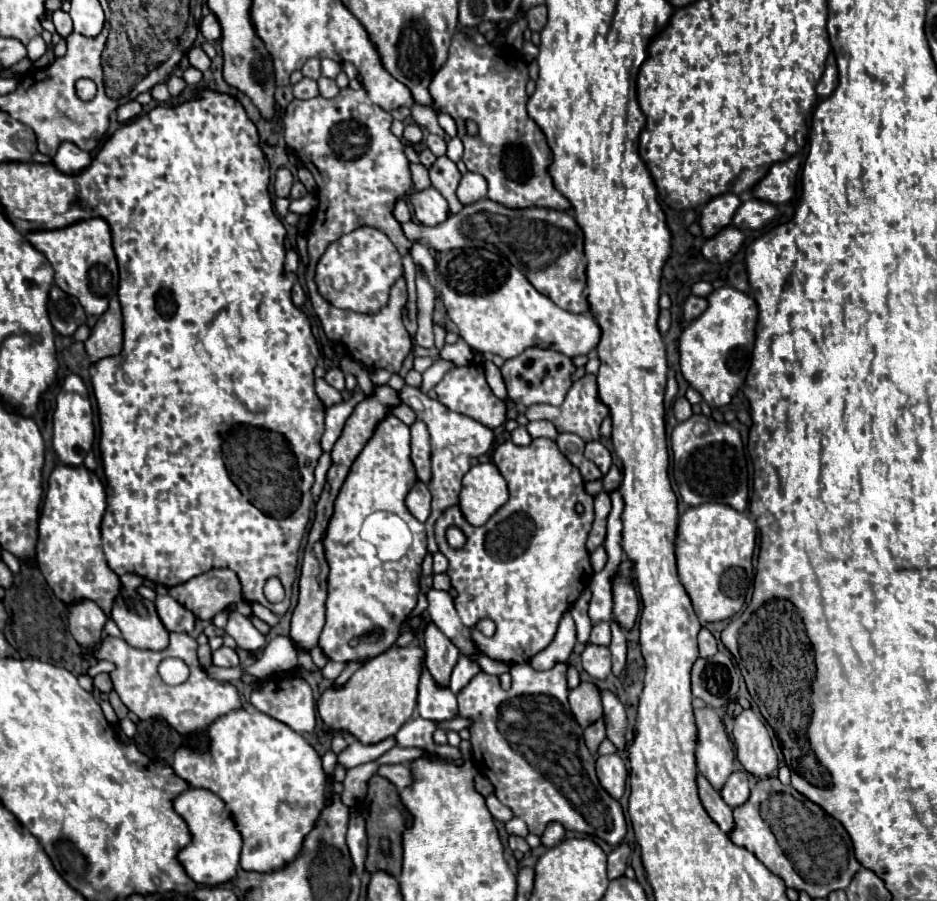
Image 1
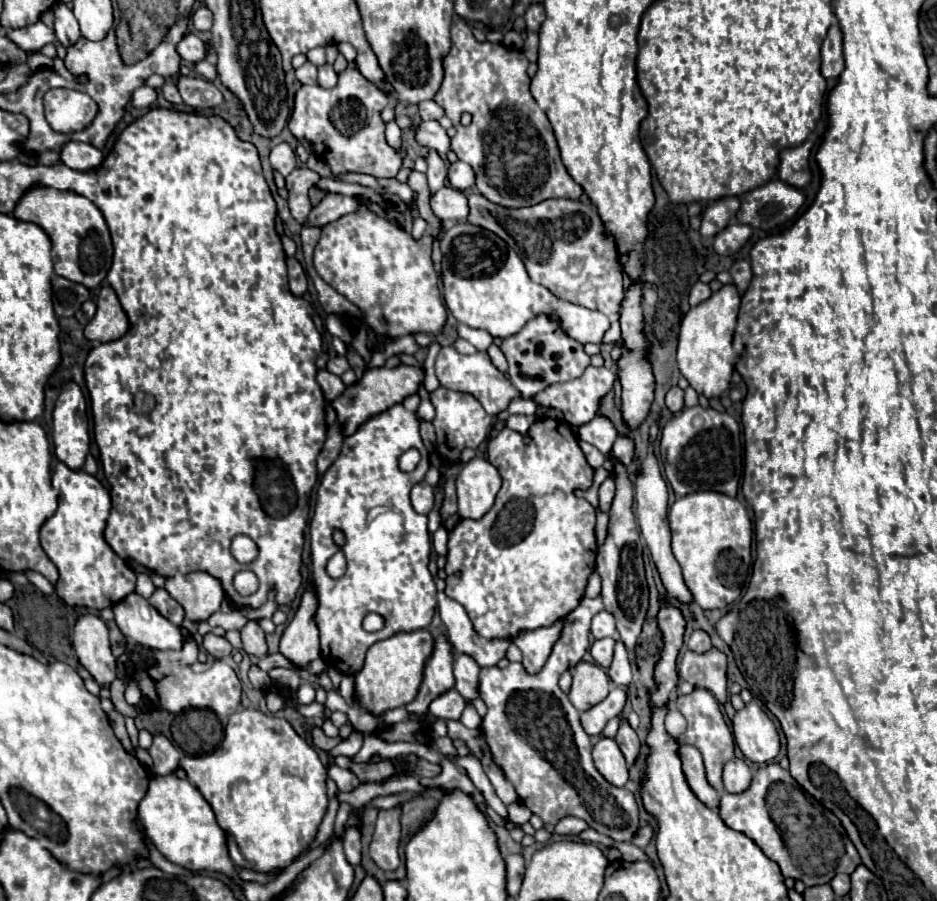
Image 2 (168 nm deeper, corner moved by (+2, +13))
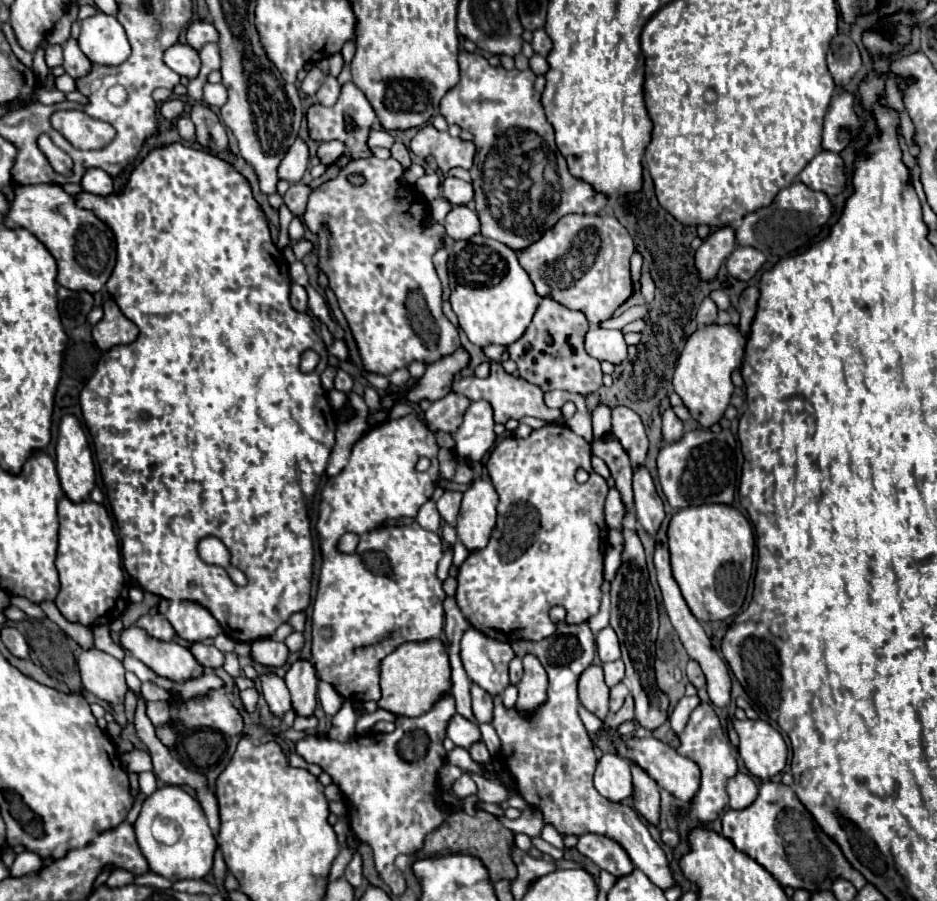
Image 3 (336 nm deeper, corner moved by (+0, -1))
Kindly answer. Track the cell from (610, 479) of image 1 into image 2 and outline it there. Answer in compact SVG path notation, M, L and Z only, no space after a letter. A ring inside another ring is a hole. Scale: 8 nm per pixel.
M618 436L612 452L622 464L630 464L632 458L634 458L634 440L628 438L628 436Z

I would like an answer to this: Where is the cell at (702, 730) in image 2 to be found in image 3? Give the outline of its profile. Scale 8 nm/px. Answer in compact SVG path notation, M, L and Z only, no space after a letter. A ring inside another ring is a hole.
M700 702L696 710L690 714L690 720L680 734L680 748L678 754L694 760L702 770L702 784L700 790L690 804L692 818L698 822L712 822L720 816L720 812L728 806L728 794L726 794L726 780L736 774L736 758L730 752L730 742L724 726L720 724L714 708L708 702Z

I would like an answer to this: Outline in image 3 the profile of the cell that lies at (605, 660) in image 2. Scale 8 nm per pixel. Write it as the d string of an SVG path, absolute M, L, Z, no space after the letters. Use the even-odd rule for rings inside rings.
M614 660L614 662L604 662L604 678L608 686L614 686L618 682L624 680L624 662L622 660Z

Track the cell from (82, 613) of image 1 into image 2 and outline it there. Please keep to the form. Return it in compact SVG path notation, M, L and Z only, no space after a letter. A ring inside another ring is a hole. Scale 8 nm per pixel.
M82 614L73 628L72 644L80 664L100 686L108 686L116 676L116 656L112 654L108 628L98 614Z

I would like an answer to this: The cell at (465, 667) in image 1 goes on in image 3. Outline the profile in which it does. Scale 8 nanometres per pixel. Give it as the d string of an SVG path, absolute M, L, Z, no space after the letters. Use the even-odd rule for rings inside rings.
M474 682L470 686L470 694L472 694L472 710L474 710L476 720L480 724L490 722L492 720L492 696Z

